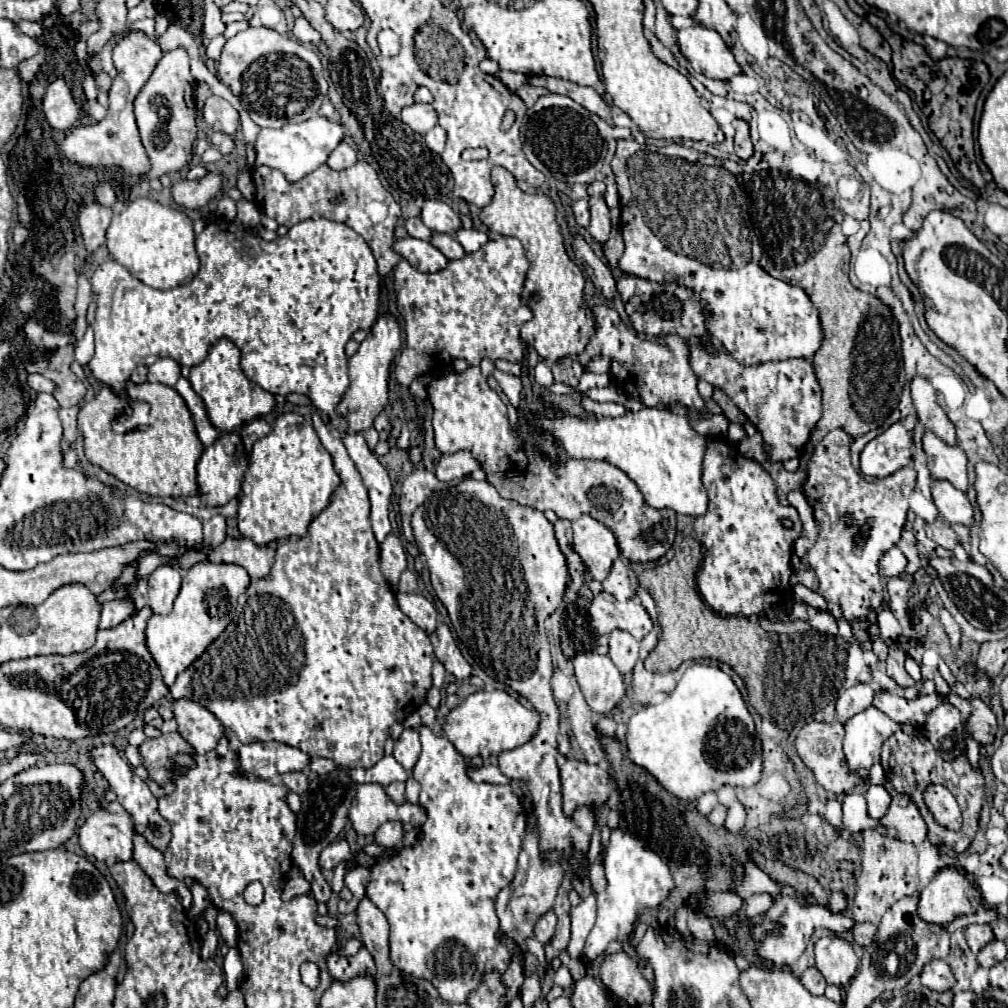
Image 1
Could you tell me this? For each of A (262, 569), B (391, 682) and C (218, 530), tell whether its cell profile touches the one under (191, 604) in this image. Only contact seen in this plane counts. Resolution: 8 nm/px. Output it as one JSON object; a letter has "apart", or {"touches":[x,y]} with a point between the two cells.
{"A":{"touches":[232,563]},"B":{"touches":[216,638]},"C":"apart"}

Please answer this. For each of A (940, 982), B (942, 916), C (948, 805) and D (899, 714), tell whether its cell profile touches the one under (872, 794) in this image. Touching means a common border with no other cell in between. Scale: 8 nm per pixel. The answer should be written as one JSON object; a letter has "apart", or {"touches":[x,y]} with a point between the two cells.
{"A":"apart","B":"apart","C":"apart","D":"apart"}

